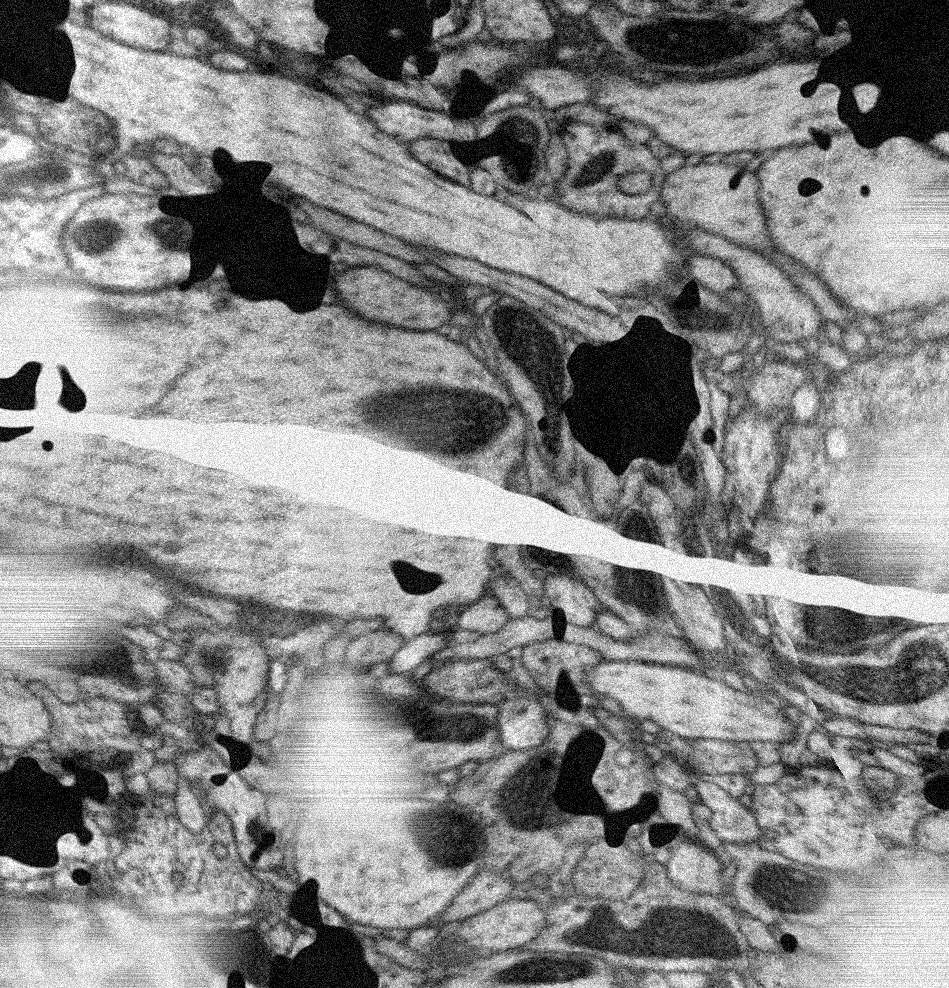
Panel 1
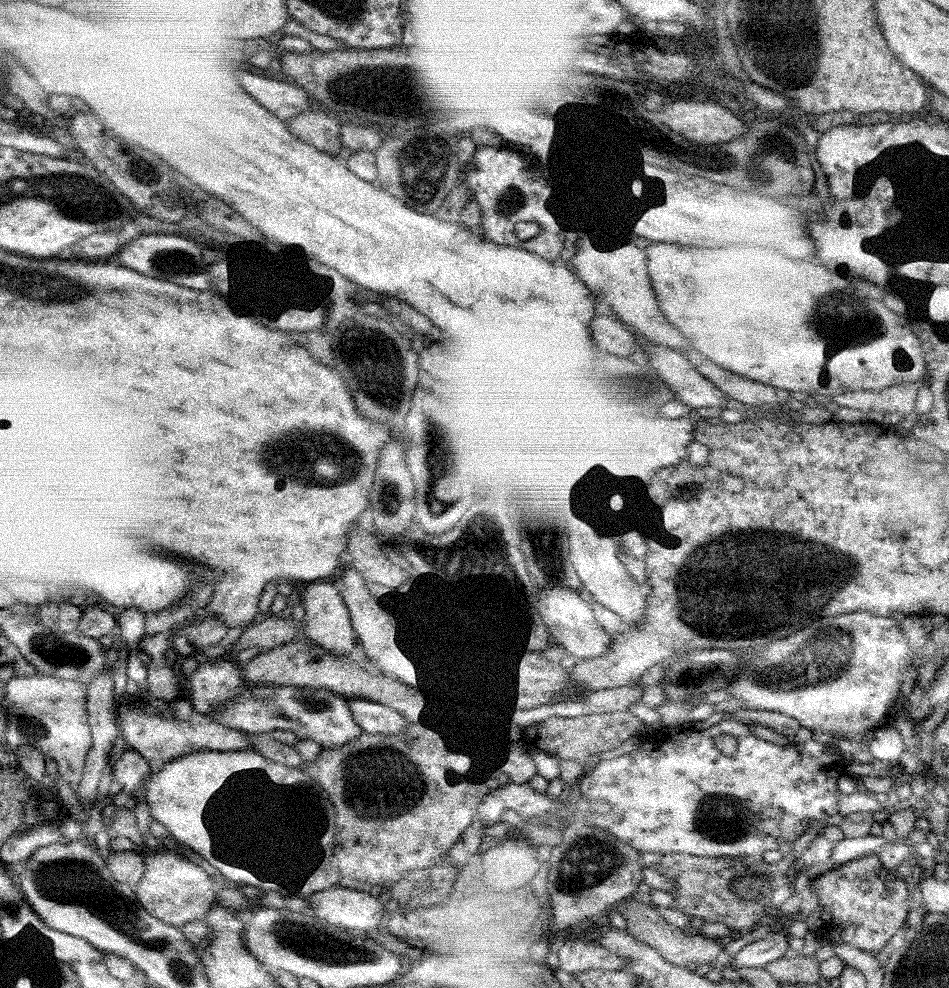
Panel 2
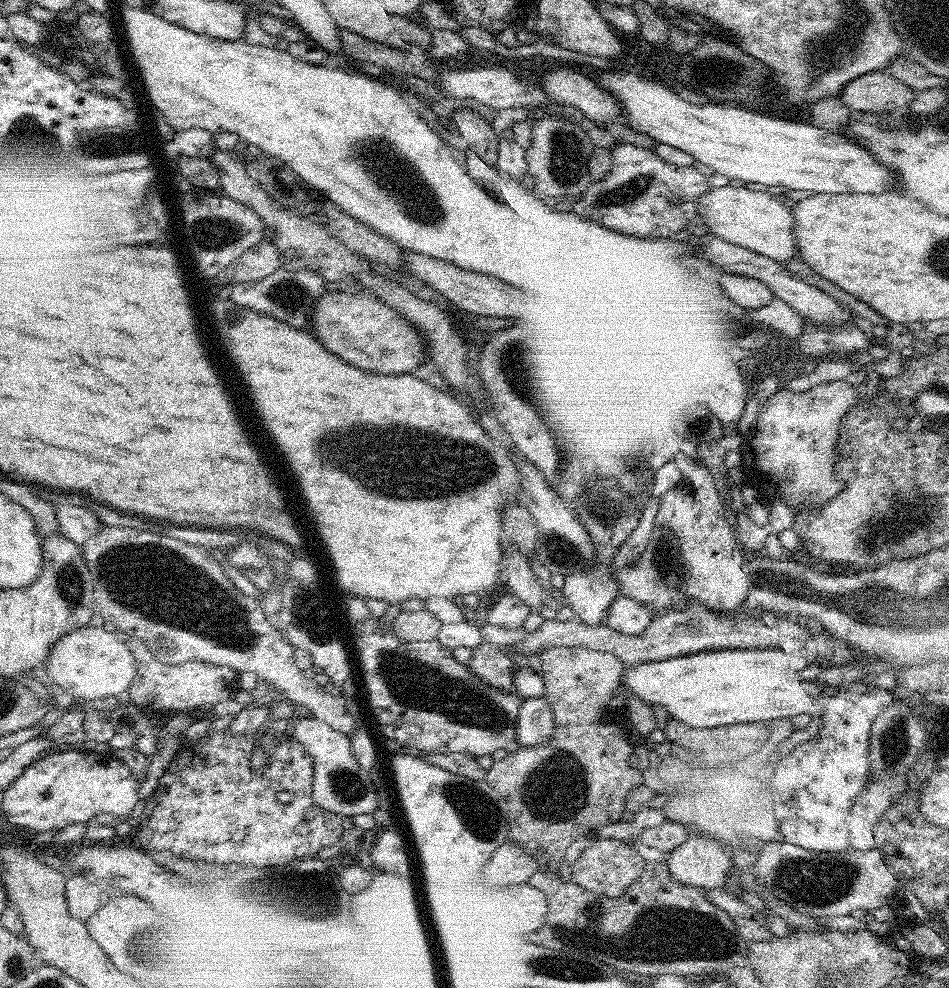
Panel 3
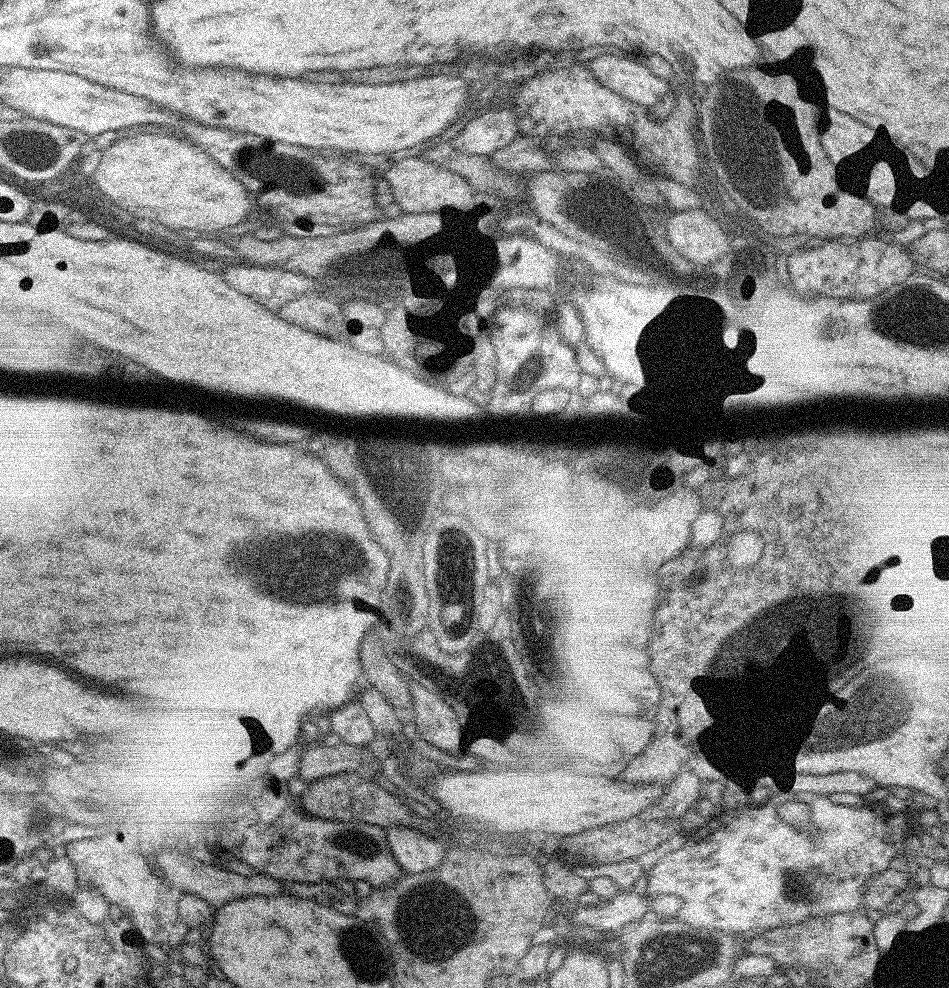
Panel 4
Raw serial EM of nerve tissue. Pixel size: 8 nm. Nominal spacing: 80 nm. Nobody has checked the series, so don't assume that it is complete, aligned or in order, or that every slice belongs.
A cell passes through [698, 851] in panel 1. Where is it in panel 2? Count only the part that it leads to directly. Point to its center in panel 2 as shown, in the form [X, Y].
[509, 864]

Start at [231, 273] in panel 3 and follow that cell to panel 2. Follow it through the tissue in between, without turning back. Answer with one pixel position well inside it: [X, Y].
[97, 246]

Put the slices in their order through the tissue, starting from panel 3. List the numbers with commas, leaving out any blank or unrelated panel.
3, 1, 4, 2

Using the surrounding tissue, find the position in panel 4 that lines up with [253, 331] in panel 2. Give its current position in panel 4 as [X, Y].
[259, 442]

